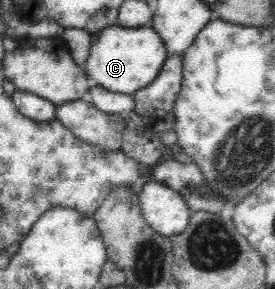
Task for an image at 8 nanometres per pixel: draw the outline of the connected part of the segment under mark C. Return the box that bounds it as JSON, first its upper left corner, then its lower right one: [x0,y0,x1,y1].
[82,23,168,95]

